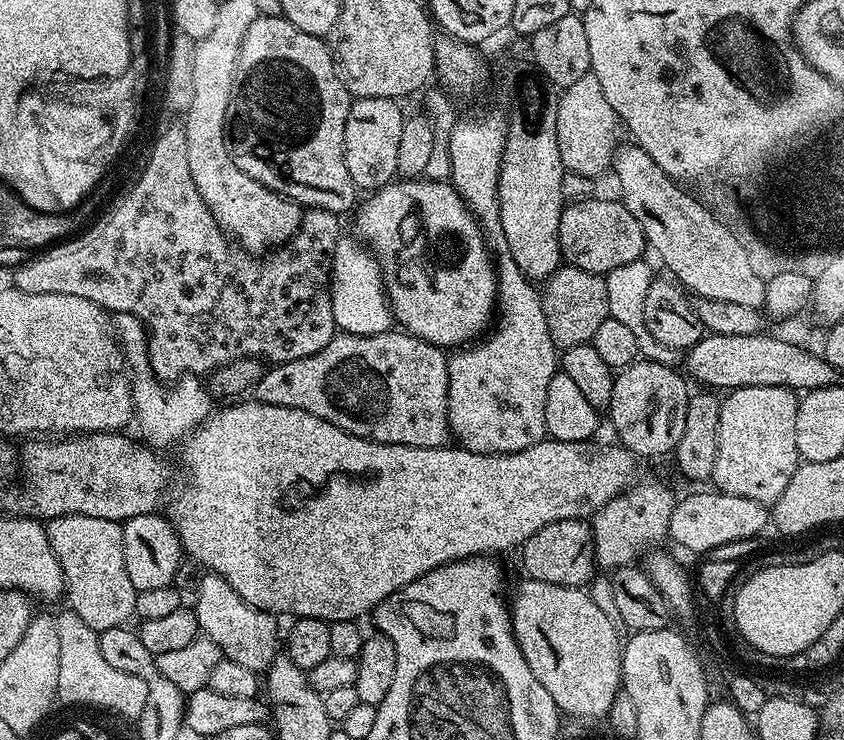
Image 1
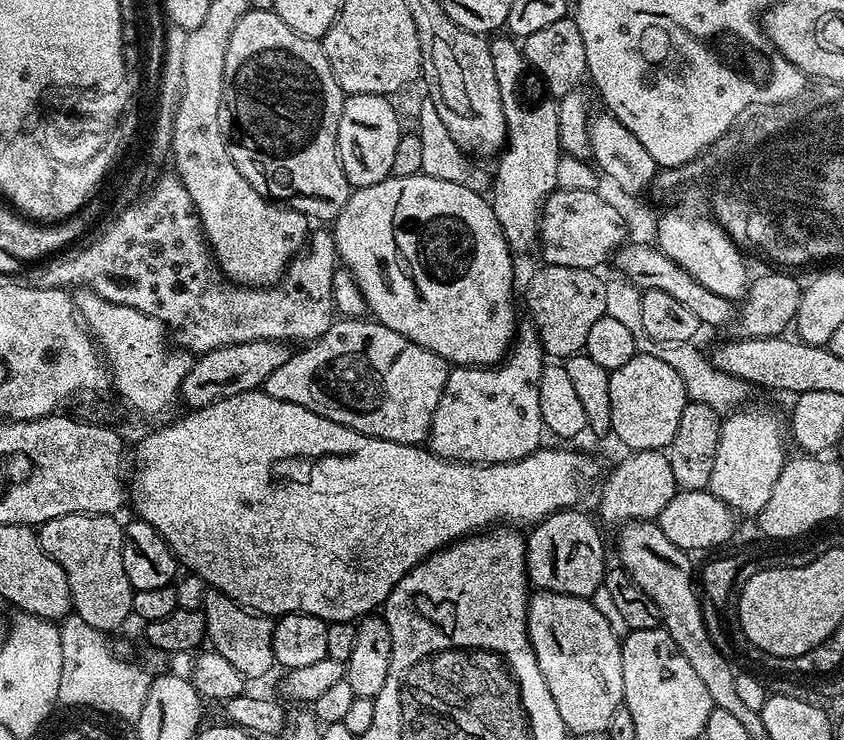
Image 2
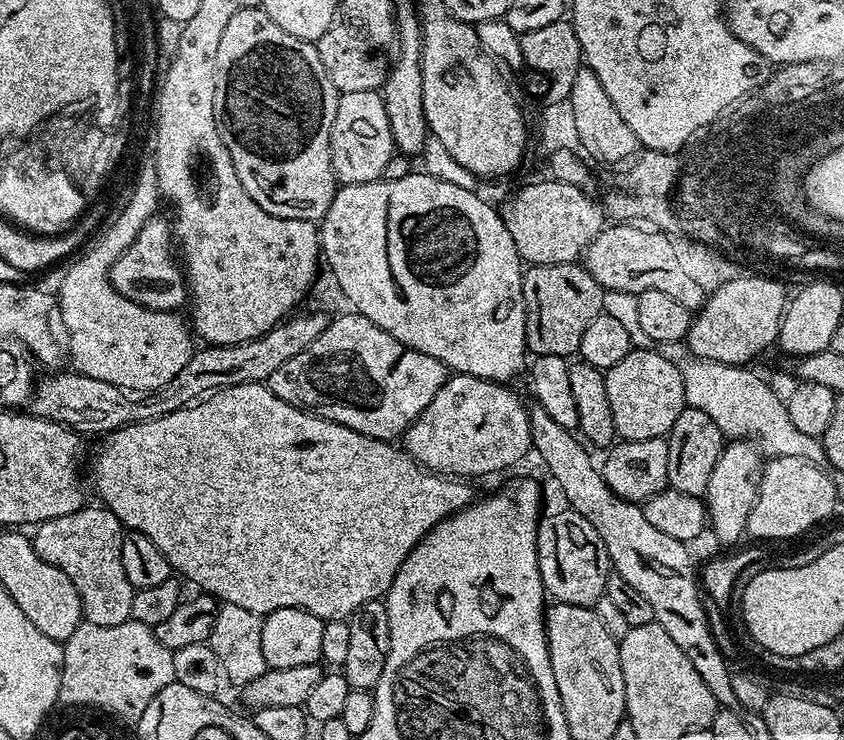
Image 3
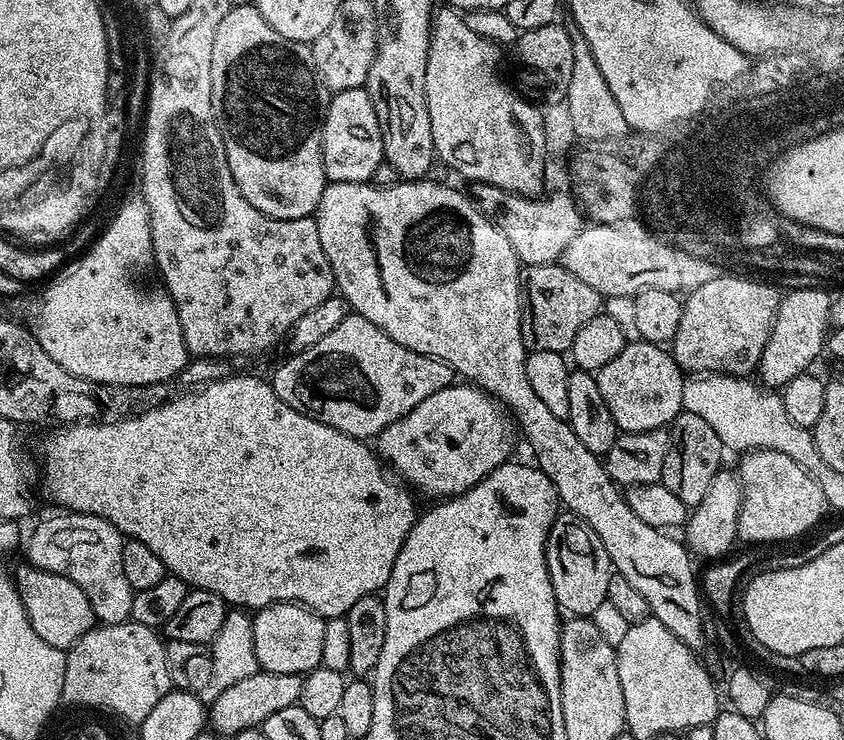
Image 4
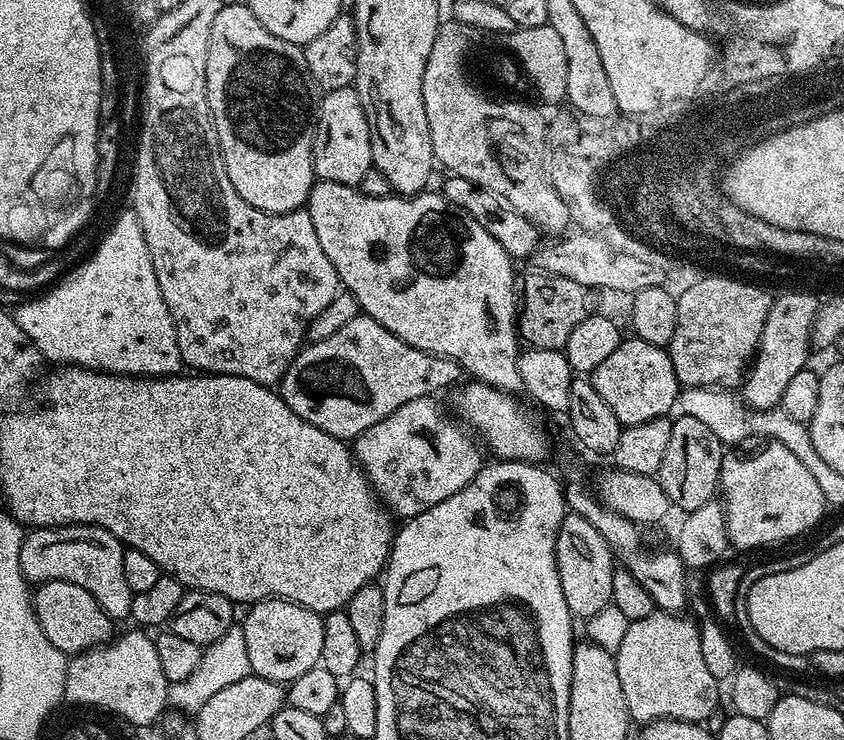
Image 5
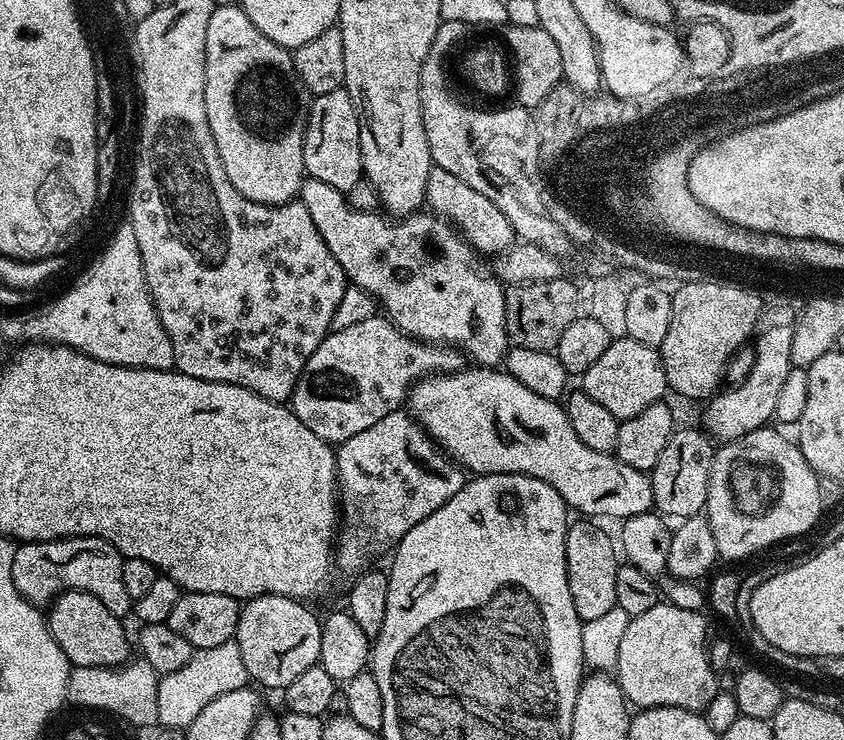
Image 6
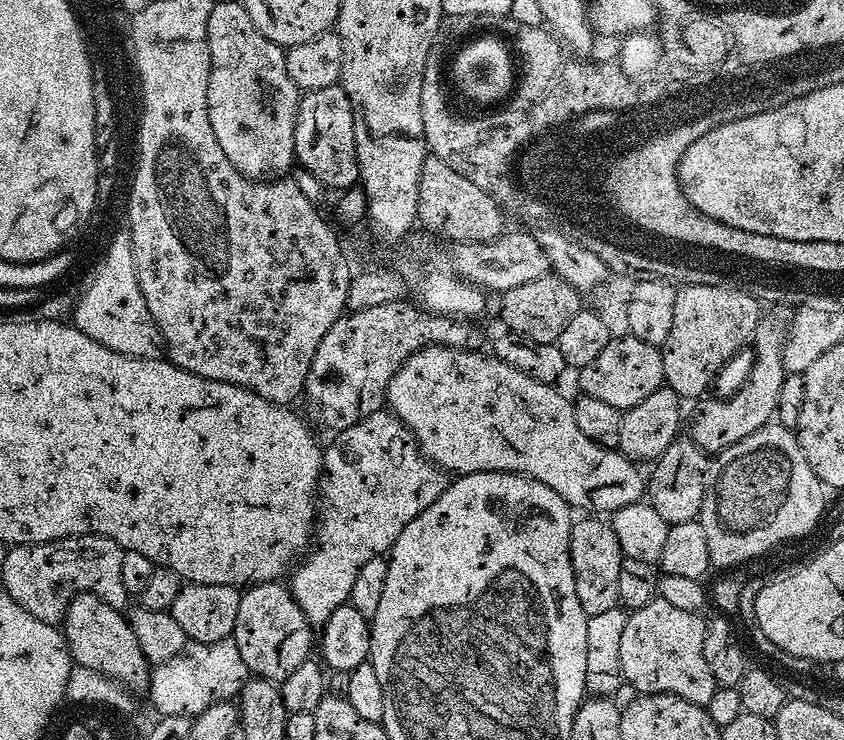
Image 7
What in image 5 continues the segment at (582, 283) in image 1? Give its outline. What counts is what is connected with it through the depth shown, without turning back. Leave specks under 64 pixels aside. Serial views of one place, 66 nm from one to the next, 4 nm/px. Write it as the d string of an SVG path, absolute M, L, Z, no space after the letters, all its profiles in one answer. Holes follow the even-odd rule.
M532 270L528 277L521 279L518 284L518 336L527 347L542 350L562 350L566 342L570 342L570 334L578 322L585 320L590 314L588 308L589 289L578 282L570 282L570 278L549 276L546 272Z

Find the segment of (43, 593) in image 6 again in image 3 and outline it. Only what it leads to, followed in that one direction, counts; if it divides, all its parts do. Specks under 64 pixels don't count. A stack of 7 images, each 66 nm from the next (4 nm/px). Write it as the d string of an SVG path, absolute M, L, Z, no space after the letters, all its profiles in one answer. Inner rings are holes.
M85 506L69 516L59 516L46 521L35 529L36 536L31 537L38 558L50 562L50 566L58 566L70 582L74 582L74 590L78 590L80 601L84 607L84 620L99 626L117 626L130 619L132 615L133 586L130 578L126 578L126 570L122 570L122 538L126 529L118 522L118 518L109 508Z

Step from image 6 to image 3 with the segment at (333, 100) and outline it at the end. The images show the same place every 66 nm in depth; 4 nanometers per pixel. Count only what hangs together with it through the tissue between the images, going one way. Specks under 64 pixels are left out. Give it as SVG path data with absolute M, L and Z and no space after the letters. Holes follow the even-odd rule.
M354 90L340 96L338 110L334 110L334 126L330 130L330 158L332 169L340 184L361 184L381 179L386 170L386 162L394 154L392 135L390 134L390 118L386 118L384 97L379 91Z

